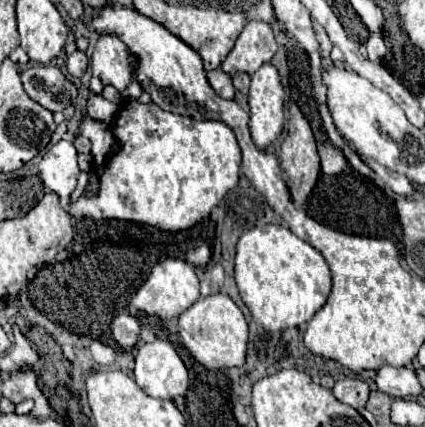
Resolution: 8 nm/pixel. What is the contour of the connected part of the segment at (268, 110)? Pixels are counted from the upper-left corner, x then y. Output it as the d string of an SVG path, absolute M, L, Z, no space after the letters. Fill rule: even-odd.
M264 63L252 75L248 103L252 139L260 149L266 149L284 127L284 89L274 65Z

